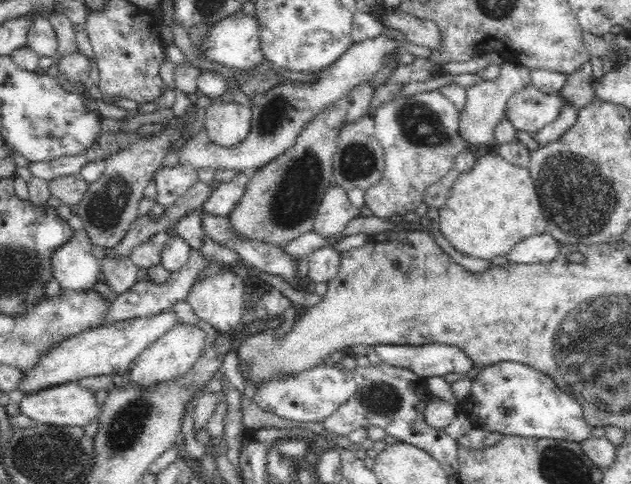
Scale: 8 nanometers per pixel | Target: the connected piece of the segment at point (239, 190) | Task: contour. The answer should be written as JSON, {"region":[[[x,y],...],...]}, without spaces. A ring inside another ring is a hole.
{"region":[[[245,172],[236,175],[228,182],[220,182],[220,185],[210,194],[210,197],[203,203],[203,209],[212,215],[226,217],[235,205],[244,197],[246,185],[250,177]]]}

